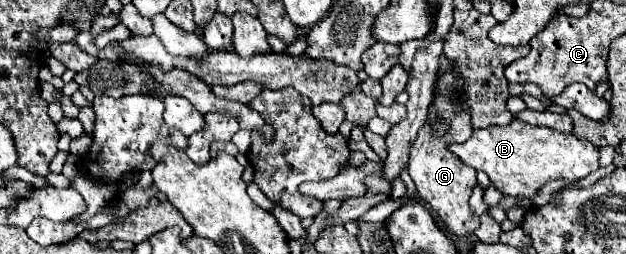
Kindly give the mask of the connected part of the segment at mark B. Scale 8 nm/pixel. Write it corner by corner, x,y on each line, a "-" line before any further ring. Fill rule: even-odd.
518,119
502,127
490,125
486,129
476,129
466,143
450,145
450,151
466,165
488,173
490,181
500,189
500,193
512,197
534,197
554,179
576,181
588,177
600,167
598,147
594,147
590,141

